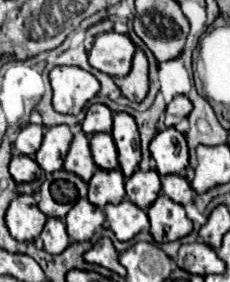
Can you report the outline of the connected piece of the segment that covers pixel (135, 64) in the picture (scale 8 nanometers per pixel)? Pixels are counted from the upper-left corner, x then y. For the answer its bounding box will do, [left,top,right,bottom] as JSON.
[116,49,148,103]

